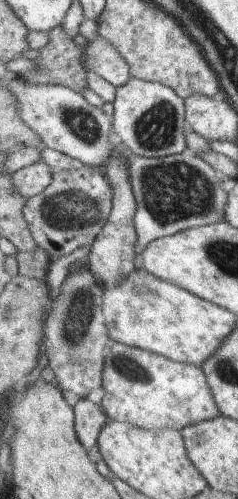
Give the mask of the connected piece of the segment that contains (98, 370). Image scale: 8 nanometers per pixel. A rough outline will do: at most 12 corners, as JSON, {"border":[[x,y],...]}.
{"border":[[89,259],[67,273],[45,329],[62,390],[102,405],[113,345]]}

